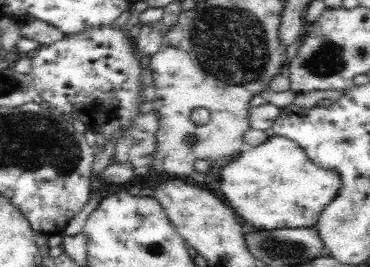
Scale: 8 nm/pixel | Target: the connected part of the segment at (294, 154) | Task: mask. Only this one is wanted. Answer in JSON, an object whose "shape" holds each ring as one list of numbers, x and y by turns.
{"shape":[[270,136,266,142,254,149,244,149,239,156,222,166,220,190,226,196,229,207,234,210,240,221,254,224,255,230,297,229,311,227,318,222,322,210,336,198,342,188,340,175,332,169,324,169,312,163,306,152,293,140,283,136]]}

